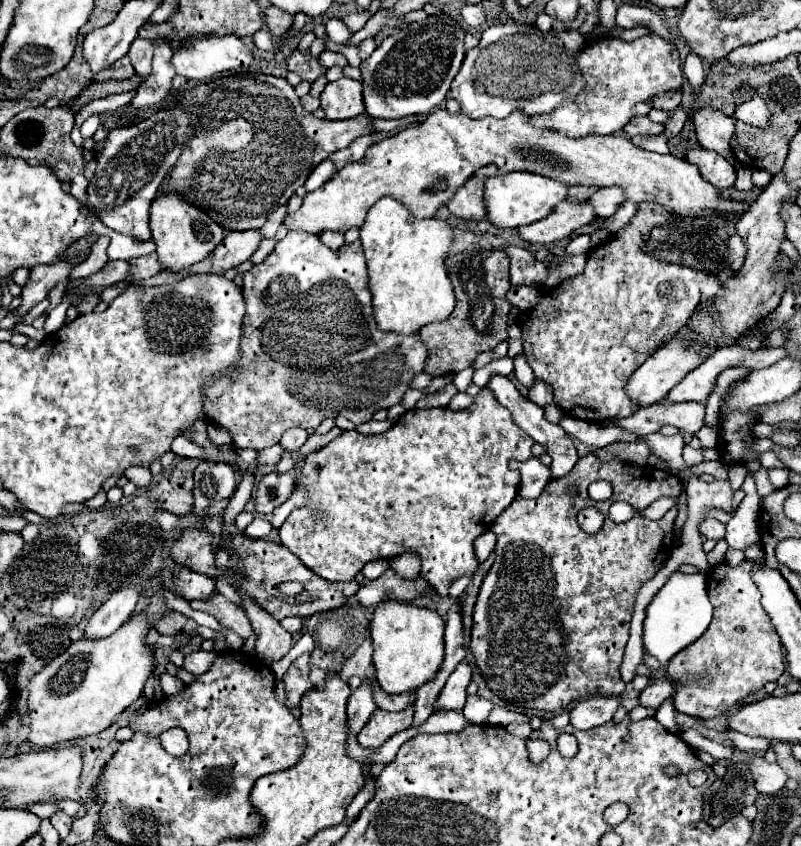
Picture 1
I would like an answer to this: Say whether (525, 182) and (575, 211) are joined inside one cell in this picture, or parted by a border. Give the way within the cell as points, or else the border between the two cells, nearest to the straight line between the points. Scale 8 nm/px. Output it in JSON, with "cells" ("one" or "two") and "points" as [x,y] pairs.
{"cells":"two","points":[[517,229],[520,226],[532,225],[534,222],[542,220],[542,218],[547,218],[555,210],[558,202],[563,202],[567,199]]}

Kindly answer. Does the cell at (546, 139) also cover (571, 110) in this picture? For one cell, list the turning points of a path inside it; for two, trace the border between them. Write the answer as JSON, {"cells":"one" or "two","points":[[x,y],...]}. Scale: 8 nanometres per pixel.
{"cells":"two","points":[[531,117],[532,124],[536,128],[552,129],[572,138],[579,138],[592,134],[622,134]]}

